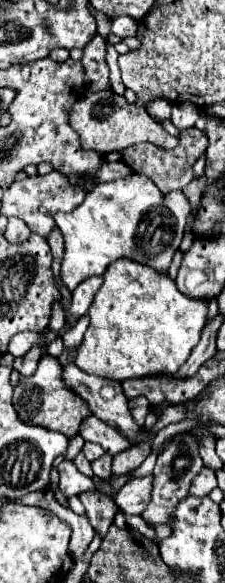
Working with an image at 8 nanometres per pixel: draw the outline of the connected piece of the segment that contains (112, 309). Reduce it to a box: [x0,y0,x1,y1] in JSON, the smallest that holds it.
[75,258,209,382]

